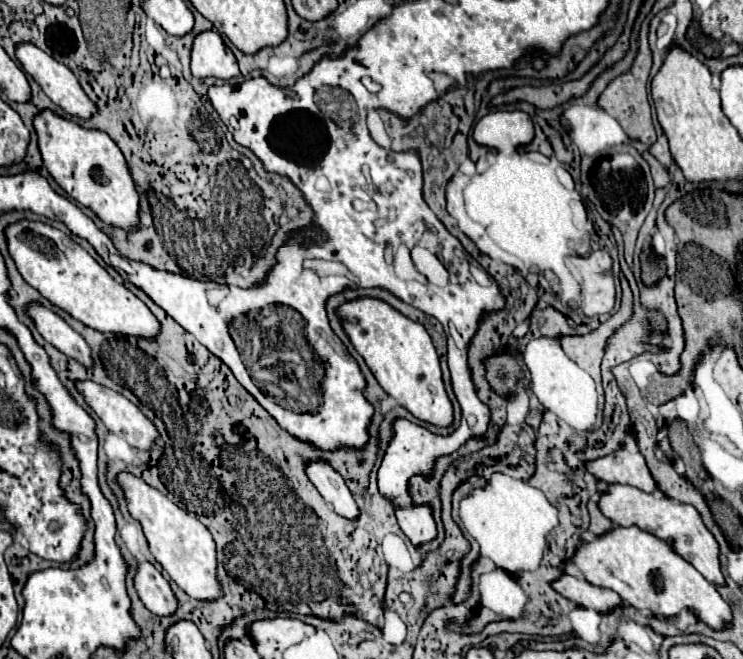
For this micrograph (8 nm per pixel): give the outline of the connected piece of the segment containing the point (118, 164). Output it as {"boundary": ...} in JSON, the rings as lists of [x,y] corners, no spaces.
{"boundary":[[[53,112],[35,116],[39,150],[45,168],[69,198],[93,210],[107,226],[135,232],[139,228],[139,192],[119,146],[101,130],[87,130],[79,124],[59,118]]]}

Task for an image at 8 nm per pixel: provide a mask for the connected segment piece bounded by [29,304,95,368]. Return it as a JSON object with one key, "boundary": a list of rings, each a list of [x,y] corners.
{"boundary":[[[31,304],[29,314],[35,320],[37,330],[43,334],[43,338],[51,342],[57,350],[61,350],[65,356],[77,360],[87,368],[95,366],[95,360],[91,358],[89,344],[85,342],[85,338],[79,332],[75,332],[61,316],[57,316],[41,304]]]}

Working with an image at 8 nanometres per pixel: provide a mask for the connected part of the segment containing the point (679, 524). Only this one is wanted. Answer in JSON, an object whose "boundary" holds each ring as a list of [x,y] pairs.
{"boundary":[[[615,484],[615,486],[609,486],[609,490],[601,496],[599,508],[609,520],[613,520],[619,526],[639,526],[641,530],[651,532],[657,538],[673,540],[675,552],[679,556],[683,556],[689,564],[693,564],[711,584],[727,586],[725,576],[721,572],[721,564],[719,564],[719,544],[717,544],[715,536],[703,524],[701,514],[693,506],[683,504],[683,502],[675,502],[667,496],[657,498],[657,496],[647,494],[647,492],[633,488],[633,486]]]}

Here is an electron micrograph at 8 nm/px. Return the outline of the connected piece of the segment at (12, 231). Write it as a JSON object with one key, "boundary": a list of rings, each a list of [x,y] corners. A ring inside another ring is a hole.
{"boundary":[[[21,220],[9,226],[5,234],[9,240],[9,252],[21,276],[53,306],[65,310],[75,320],[99,332],[135,336],[149,342],[157,340],[161,326],[153,312],[131,290],[127,290],[123,284],[117,284],[109,272],[67,234],[43,222],[31,220]]]}

